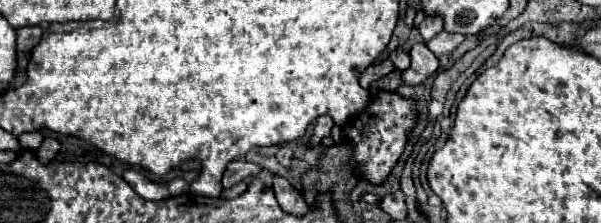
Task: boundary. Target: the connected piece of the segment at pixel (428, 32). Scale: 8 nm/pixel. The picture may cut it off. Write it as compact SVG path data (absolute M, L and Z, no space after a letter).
M426 16L424 20L422 20L422 24L420 24L420 34L422 34L422 38L424 38L424 42L428 42L428 40L432 40L438 32L442 32L444 30L444 20L440 18L440 16Z

